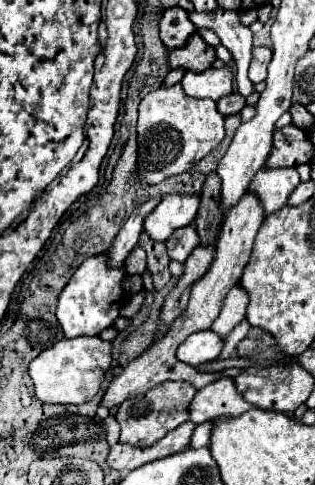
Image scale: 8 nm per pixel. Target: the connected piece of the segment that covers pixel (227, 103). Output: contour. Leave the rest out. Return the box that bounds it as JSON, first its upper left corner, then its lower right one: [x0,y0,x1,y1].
[217,92,245,116]

